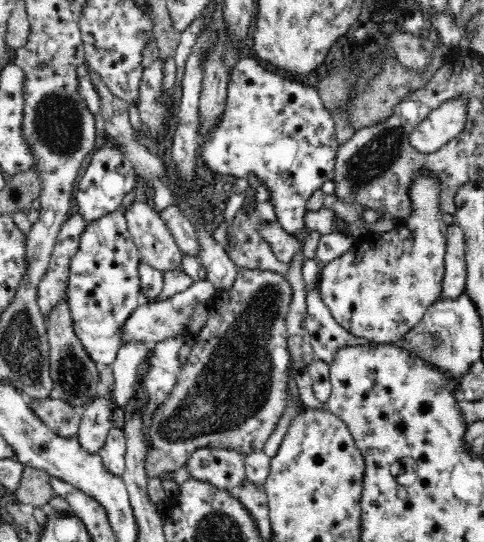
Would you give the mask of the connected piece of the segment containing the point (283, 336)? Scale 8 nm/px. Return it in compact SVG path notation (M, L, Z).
M239 269L231 289L216 292L208 300L207 323L197 334L197 345L191 347L173 393L153 415L153 425L149 427L153 447L145 459L147 477L159 477L164 471L181 468L200 448L233 448L247 455L248 451L264 447L289 405L290 355L286 315L291 296L291 286L282 275L258 269Z

